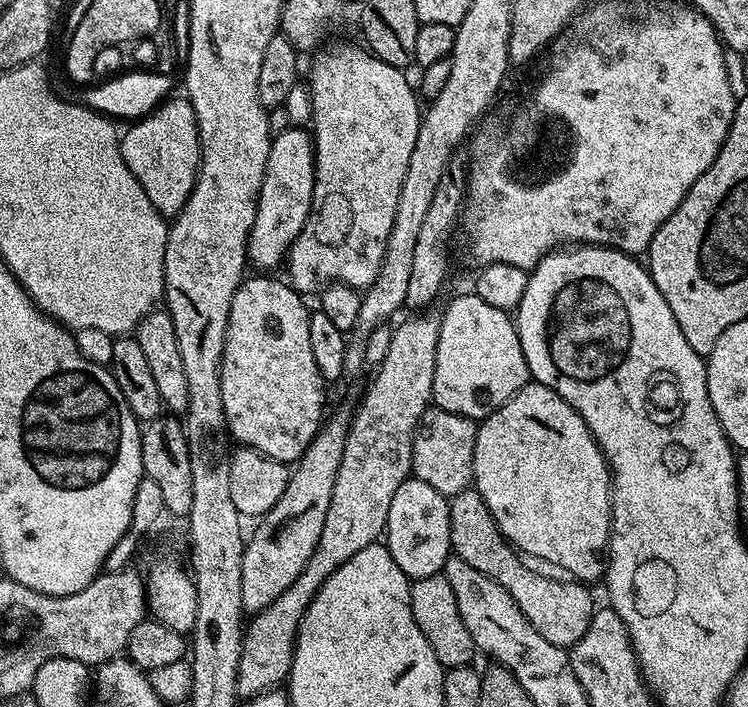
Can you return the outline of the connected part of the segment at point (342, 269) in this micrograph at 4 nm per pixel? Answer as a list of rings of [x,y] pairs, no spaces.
[[[359,43],[331,44],[315,53],[312,77],[306,80],[312,94],[310,131],[316,141],[316,181],[308,221],[286,257],[287,279],[301,294],[316,294],[335,283],[357,290],[372,287],[386,254],[398,194],[402,194],[406,166],[410,166],[410,154],[414,154],[422,123],[417,89],[406,82],[403,68],[382,62]]]

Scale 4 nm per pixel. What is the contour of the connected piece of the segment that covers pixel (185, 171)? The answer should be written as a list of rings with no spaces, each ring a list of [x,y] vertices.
[[[168,98],[155,110],[137,119],[128,133],[120,136],[120,153],[134,178],[146,190],[146,198],[154,202],[165,218],[174,218],[186,206],[196,173],[200,171],[200,131],[192,101]]]

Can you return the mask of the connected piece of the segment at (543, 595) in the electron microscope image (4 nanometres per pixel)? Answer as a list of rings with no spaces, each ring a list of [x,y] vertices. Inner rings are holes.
[[[469,486],[465,492],[459,492],[457,496],[451,497],[448,509],[450,510],[452,552],[466,562],[470,562],[470,566],[474,566],[474,570],[482,570],[482,574],[486,574],[486,578],[494,578],[494,582],[498,582],[498,586],[502,586],[502,590],[506,590],[506,594],[510,594],[510,598],[514,598],[514,602],[518,602],[522,614],[526,614],[530,626],[534,626],[534,630],[538,630],[538,634],[542,634],[542,638],[546,638],[546,642],[554,642],[554,646],[559,648],[571,649],[572,645],[578,642],[578,638],[582,638],[582,634],[586,634],[592,621],[594,603],[592,604],[591,594],[584,589],[587,587],[580,582],[563,584],[560,580],[539,576],[534,569],[527,568],[523,564],[525,561],[522,559],[521,553],[517,552],[498,530],[486,502],[476,493],[475,487]]]

